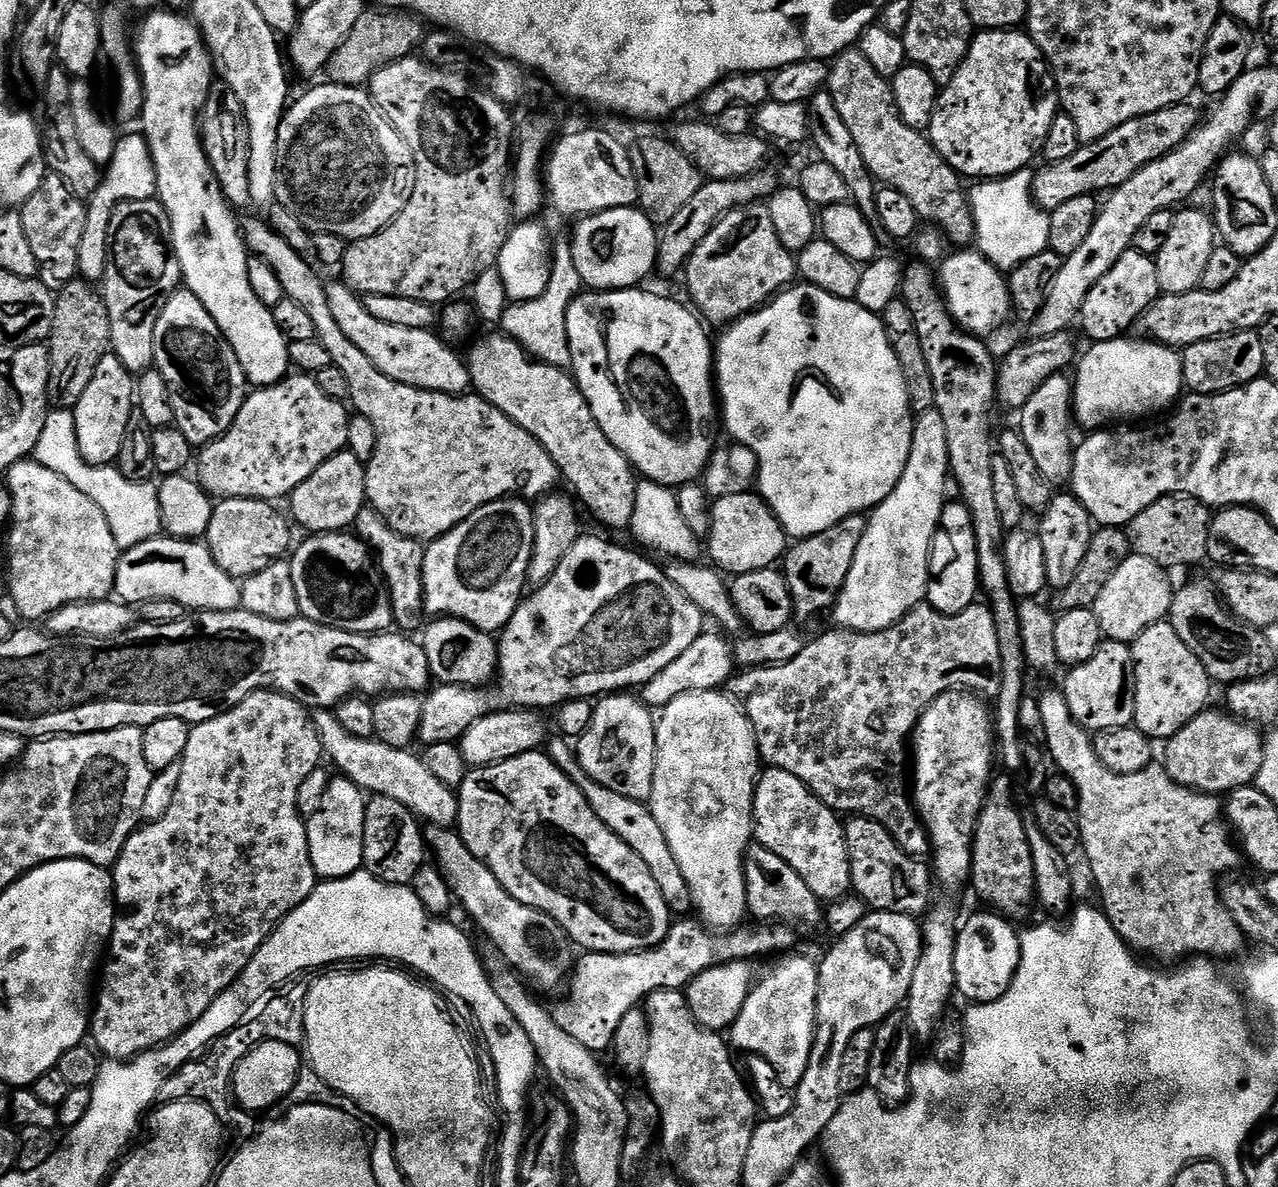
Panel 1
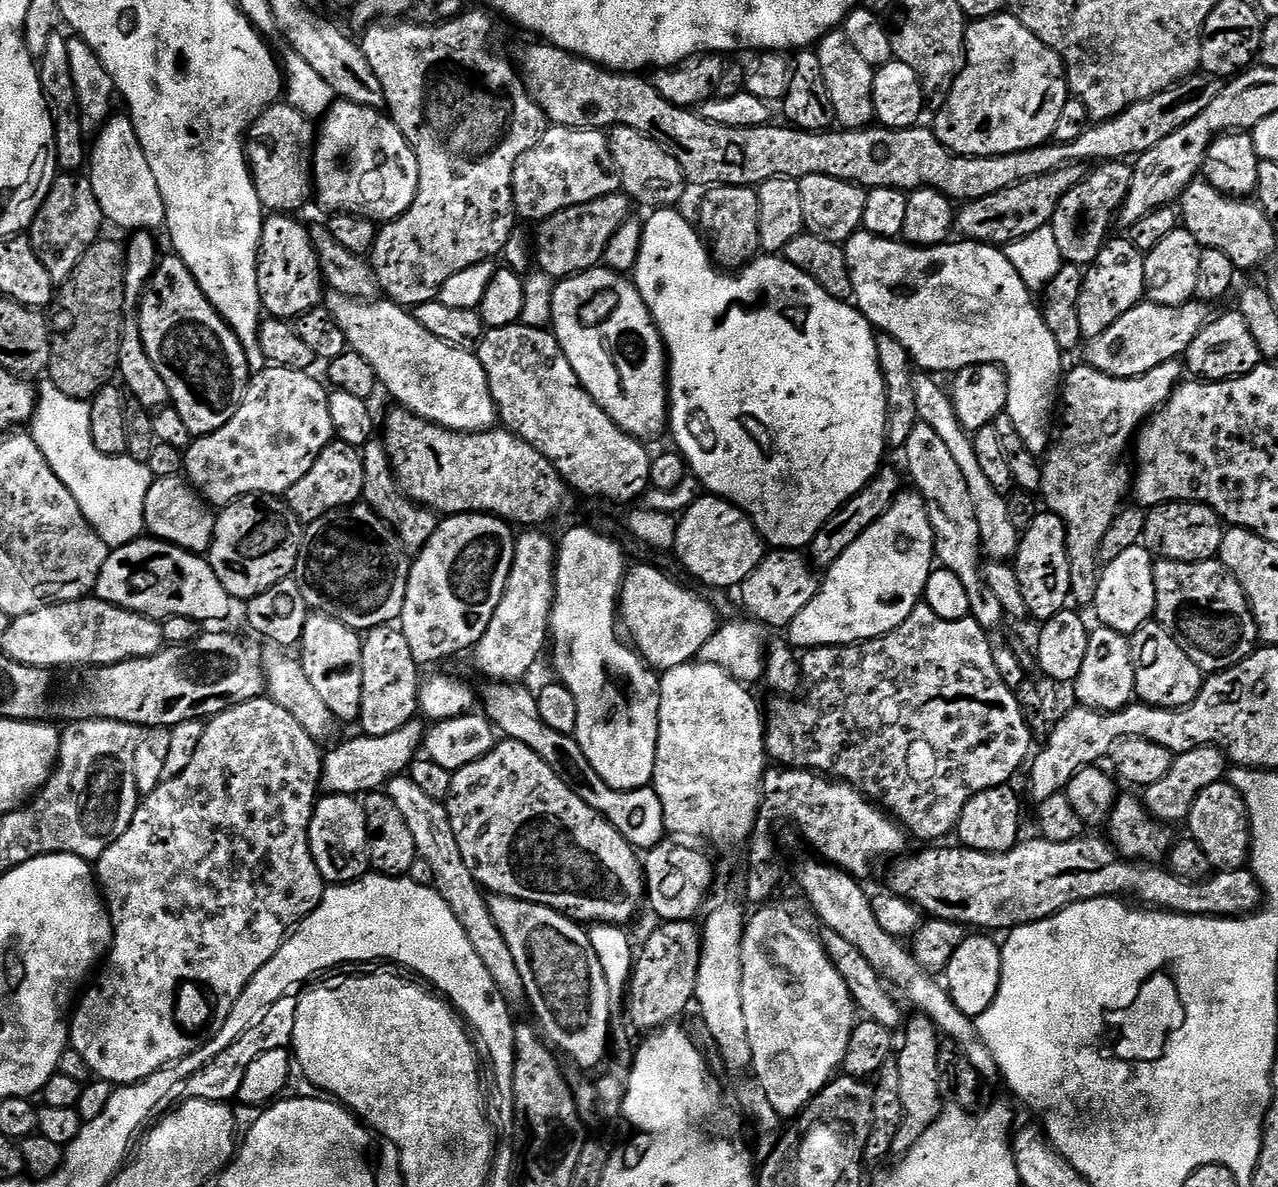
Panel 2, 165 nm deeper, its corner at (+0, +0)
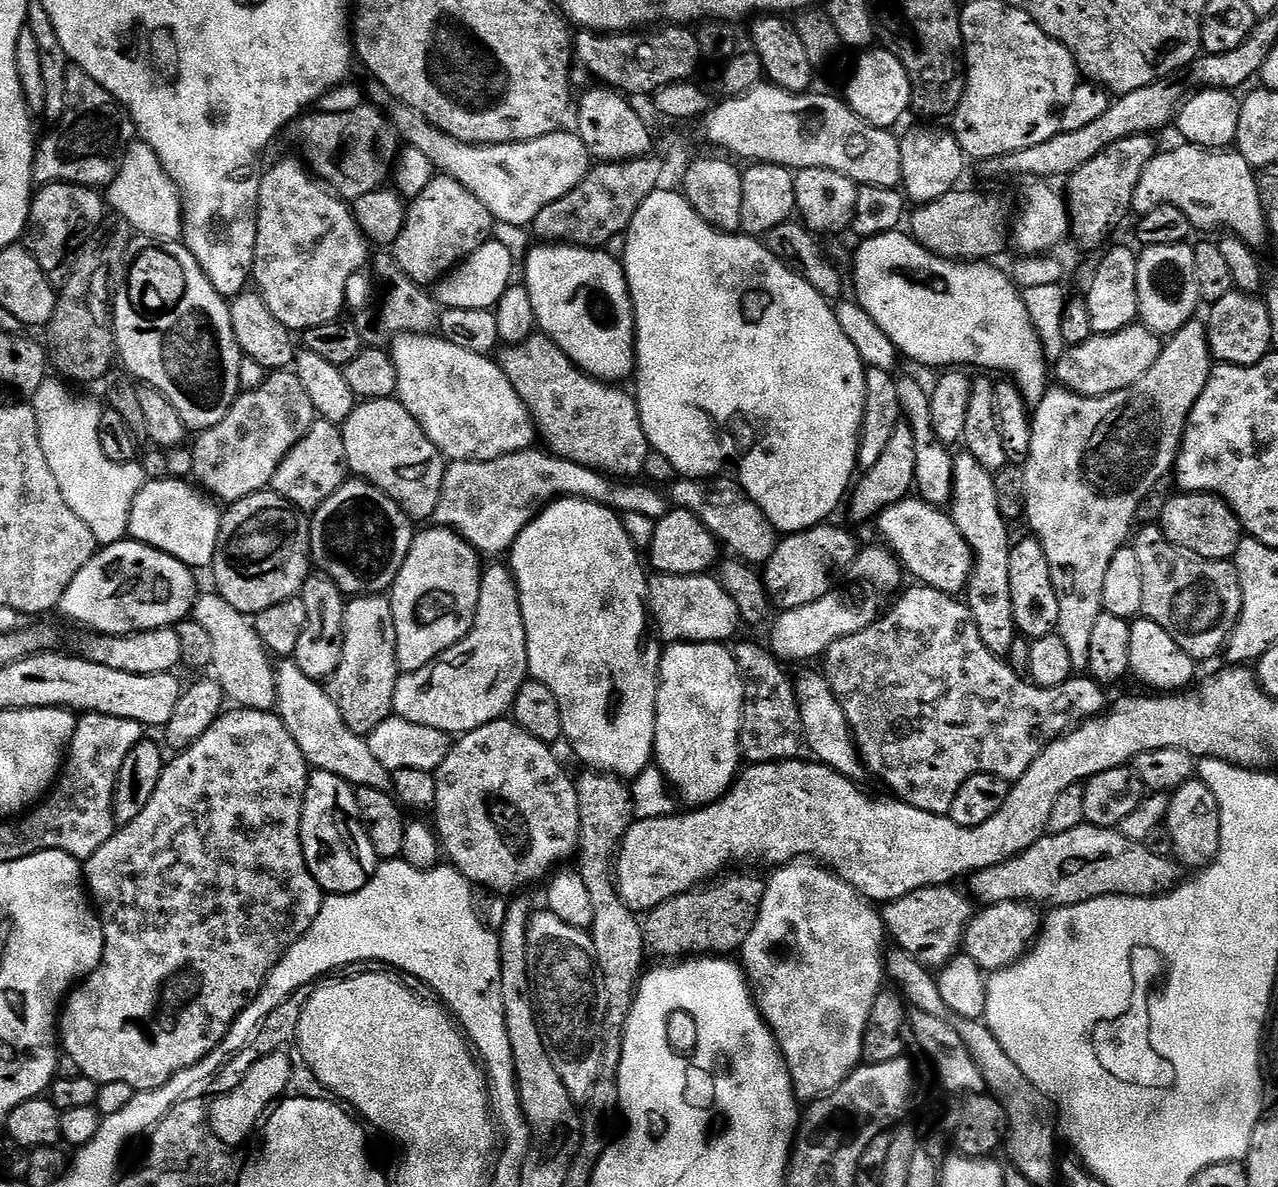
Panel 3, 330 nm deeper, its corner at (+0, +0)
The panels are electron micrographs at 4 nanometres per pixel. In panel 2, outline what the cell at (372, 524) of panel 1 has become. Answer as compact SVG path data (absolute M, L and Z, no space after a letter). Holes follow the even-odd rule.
M383 443L365 444L362 455L364 457L363 503L371 506L372 510L394 529L396 536L404 543L404 547L408 549L409 553L420 552L426 546L426 542L430 542L430 538L434 538L434 530L438 530L441 517L431 508L425 508L423 504L415 504L400 489L400 483L396 480L396 471L392 469L392 463Z

